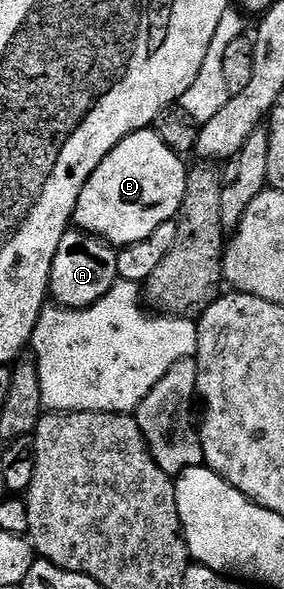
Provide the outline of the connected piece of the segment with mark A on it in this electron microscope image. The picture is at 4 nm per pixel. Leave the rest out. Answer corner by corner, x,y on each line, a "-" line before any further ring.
70,228
62,236
58,244
58,252
50,268
48,292
51,301
57,306
65,306
68,310
81,310
106,296
110,288
118,280
117,251
103,238

